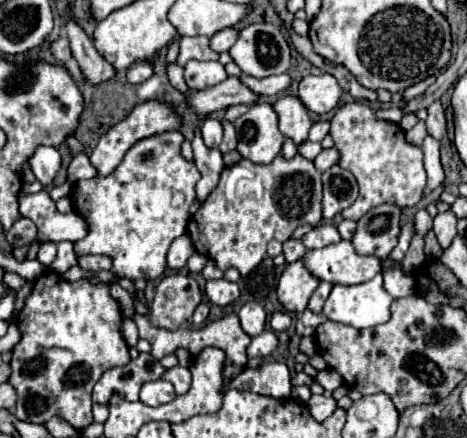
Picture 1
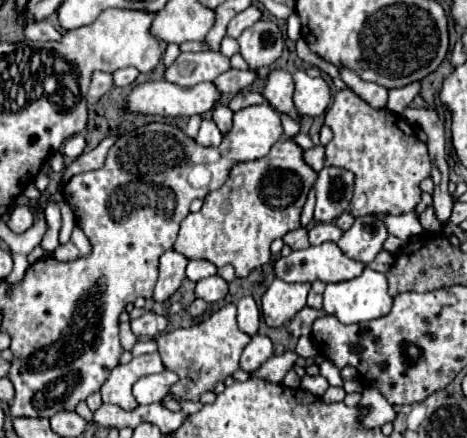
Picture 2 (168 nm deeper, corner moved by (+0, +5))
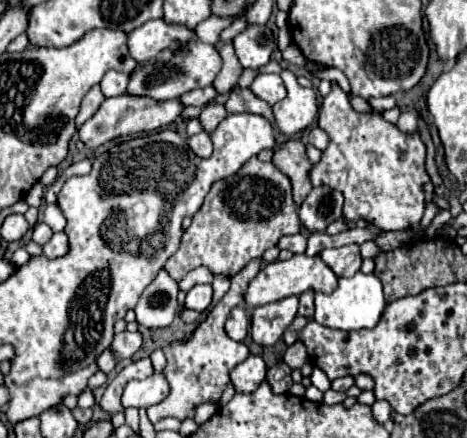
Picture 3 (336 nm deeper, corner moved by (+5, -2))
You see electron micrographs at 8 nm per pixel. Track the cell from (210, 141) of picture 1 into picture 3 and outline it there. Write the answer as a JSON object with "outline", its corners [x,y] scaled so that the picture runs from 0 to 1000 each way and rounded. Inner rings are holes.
{"outline":[[[441,299],[415,308],[415,313],[403,313],[403,336],[424,354],[424,358],[450,358],[454,354],[454,322],[450,322],[450,308]]]}

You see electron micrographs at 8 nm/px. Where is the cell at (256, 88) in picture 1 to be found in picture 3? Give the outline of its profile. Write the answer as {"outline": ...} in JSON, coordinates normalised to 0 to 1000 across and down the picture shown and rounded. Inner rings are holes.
{"outline":[[[437,199],[437,203],[415,203],[415,208],[398,212],[398,217],[390,217],[390,221],[385,221],[385,235],[390,235],[394,244],[403,244],[403,240],[441,240],[441,235],[450,235],[458,221],[463,221],[458,199]]]}

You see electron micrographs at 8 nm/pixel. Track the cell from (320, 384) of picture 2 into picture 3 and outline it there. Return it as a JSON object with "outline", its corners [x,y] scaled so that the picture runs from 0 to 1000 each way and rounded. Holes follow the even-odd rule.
{"outline":[[[672,838],[672,852],[664,856],[664,865],[668,865],[668,874],[672,874],[685,893],[702,893],[702,888],[707,888],[707,865],[698,861],[698,852],[694,852],[690,842]]]}

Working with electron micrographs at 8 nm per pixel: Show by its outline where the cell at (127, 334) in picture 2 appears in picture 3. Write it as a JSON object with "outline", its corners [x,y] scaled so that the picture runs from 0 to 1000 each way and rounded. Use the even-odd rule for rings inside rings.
{"outline":[[[227,797],[227,801],[210,815],[210,842],[223,847],[223,852],[236,852],[236,847],[244,842],[244,833],[248,833],[248,820],[244,820],[240,806]]]}

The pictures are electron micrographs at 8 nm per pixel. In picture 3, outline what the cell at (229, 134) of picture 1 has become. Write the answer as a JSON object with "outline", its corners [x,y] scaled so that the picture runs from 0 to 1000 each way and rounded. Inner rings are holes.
{"outline":[[[445,235],[445,240],[433,249],[433,258],[424,263],[424,272],[428,272],[437,299],[454,304],[454,299],[467,290],[467,281],[471,281],[475,272],[484,272],[484,263],[488,263],[488,258],[484,258],[480,240],[471,240],[471,235]]]}

